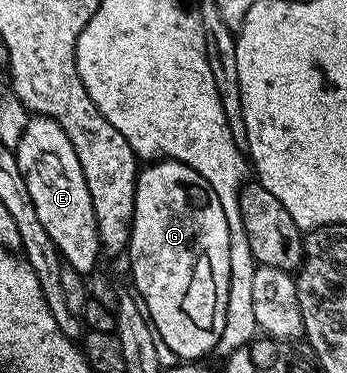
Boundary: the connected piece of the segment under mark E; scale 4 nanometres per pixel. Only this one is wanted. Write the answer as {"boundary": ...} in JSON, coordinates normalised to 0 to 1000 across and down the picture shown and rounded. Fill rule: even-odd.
{"boundary":[[[89,314],[52,378],[46,416],[92,552],[182,705],[242,740],[274,732],[288,662],[265,525],[231,429],[219,429],[219,397],[207,397],[207,375],[196,375],[184,343],[147,316]]]}

